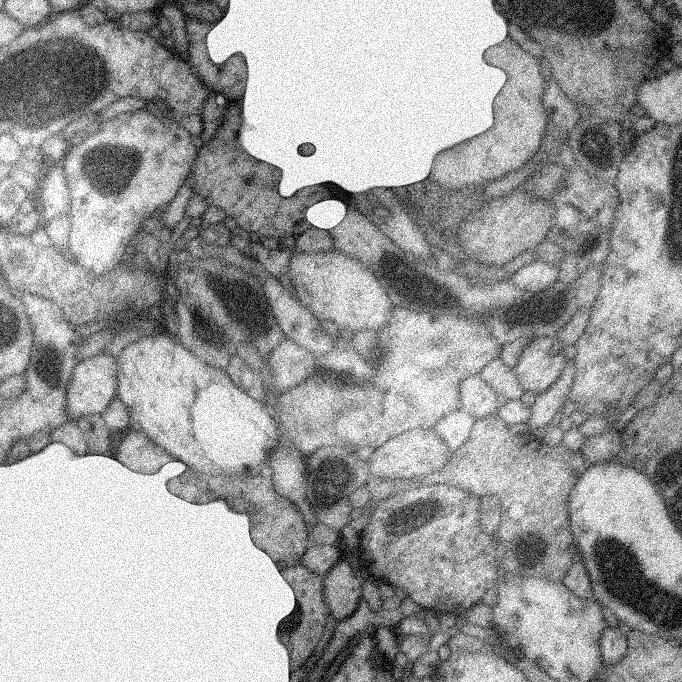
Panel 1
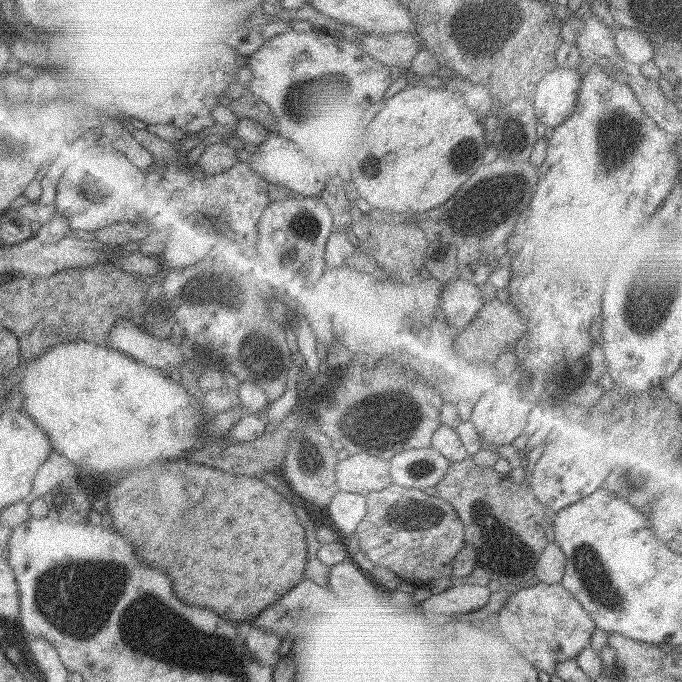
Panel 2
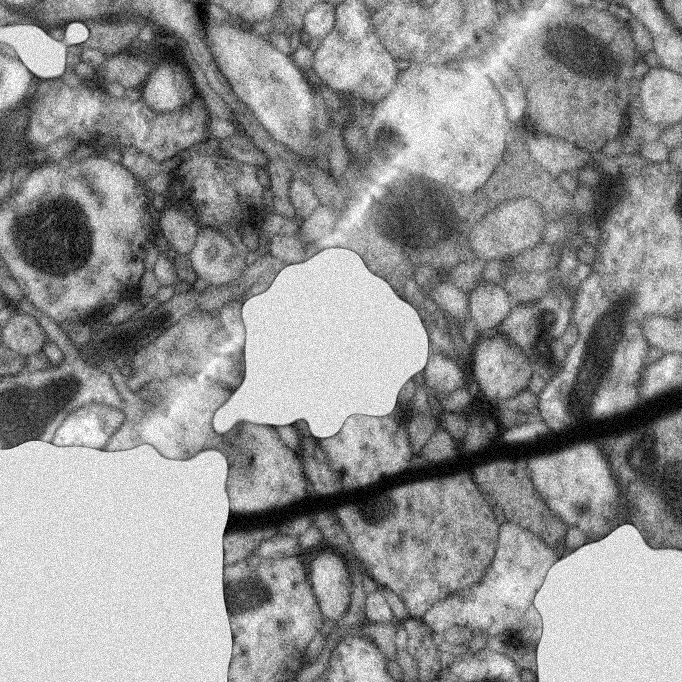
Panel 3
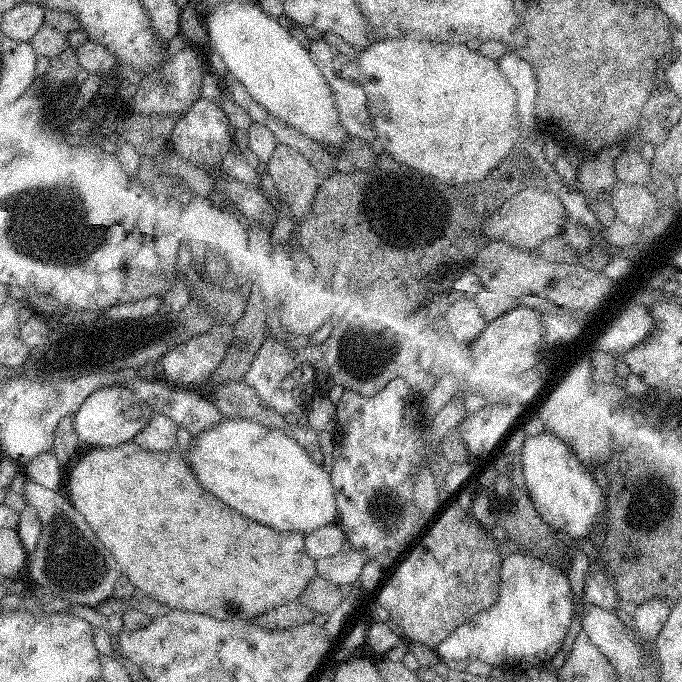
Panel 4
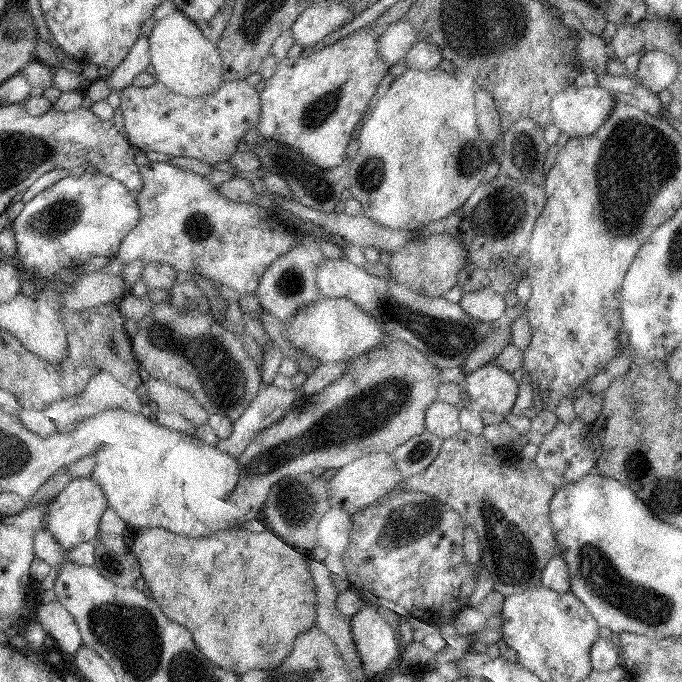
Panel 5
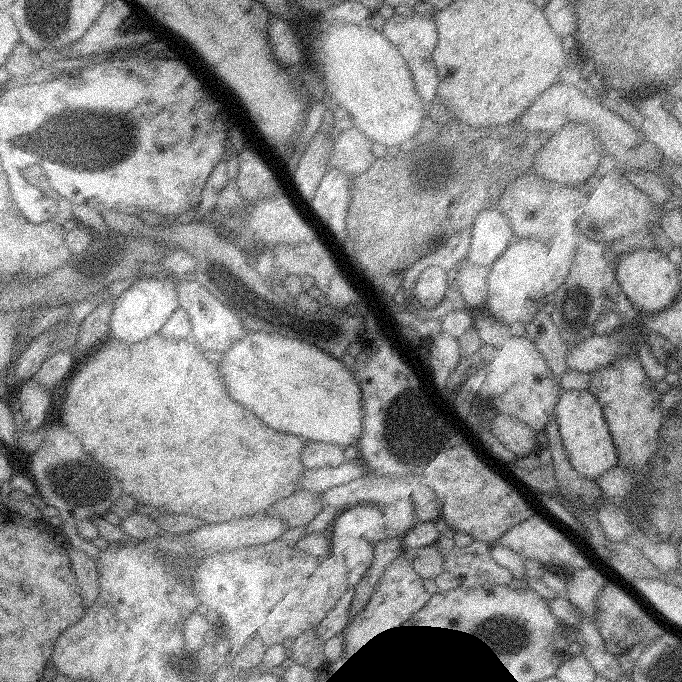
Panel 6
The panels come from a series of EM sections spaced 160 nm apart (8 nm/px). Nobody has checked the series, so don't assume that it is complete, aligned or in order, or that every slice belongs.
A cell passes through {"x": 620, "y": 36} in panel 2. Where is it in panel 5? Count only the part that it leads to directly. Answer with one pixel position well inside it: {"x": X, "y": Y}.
{"x": 656, "y": 71}

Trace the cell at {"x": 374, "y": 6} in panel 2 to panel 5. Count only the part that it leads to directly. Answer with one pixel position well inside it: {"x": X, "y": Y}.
{"x": 317, "y": 21}

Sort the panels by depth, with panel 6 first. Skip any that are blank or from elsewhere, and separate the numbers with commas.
6, 4, 3, 1, 5, 2

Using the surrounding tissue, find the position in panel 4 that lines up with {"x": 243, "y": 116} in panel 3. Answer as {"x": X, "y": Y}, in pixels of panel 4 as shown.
{"x": 212, "y": 65}

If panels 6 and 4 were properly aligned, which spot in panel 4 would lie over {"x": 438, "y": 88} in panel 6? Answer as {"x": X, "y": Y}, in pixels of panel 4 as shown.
{"x": 389, "y": 124}

